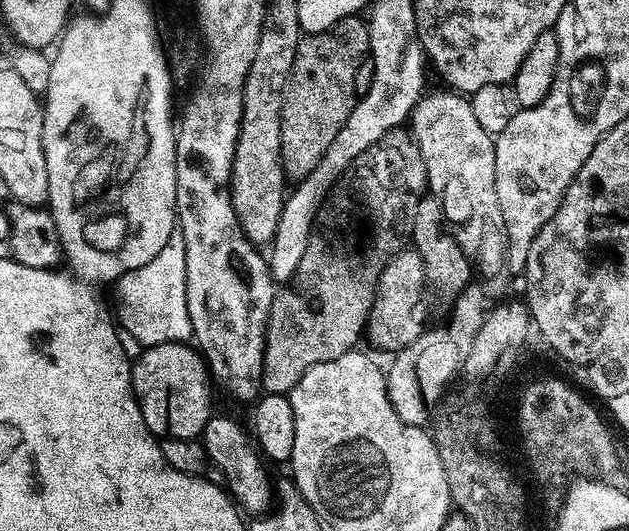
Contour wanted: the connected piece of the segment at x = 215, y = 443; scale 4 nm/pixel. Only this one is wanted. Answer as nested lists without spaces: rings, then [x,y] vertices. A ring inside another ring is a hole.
[[[217,414],[206,425],[202,442],[211,466],[222,469],[227,490],[230,492],[233,500],[245,512],[248,510],[256,511],[252,513],[264,513],[271,508],[268,506],[271,503],[273,506],[274,503],[274,479],[273,476],[268,476],[268,471],[264,468],[266,460],[261,455],[259,447],[256,446],[253,436],[245,428],[244,431],[234,420]]]

